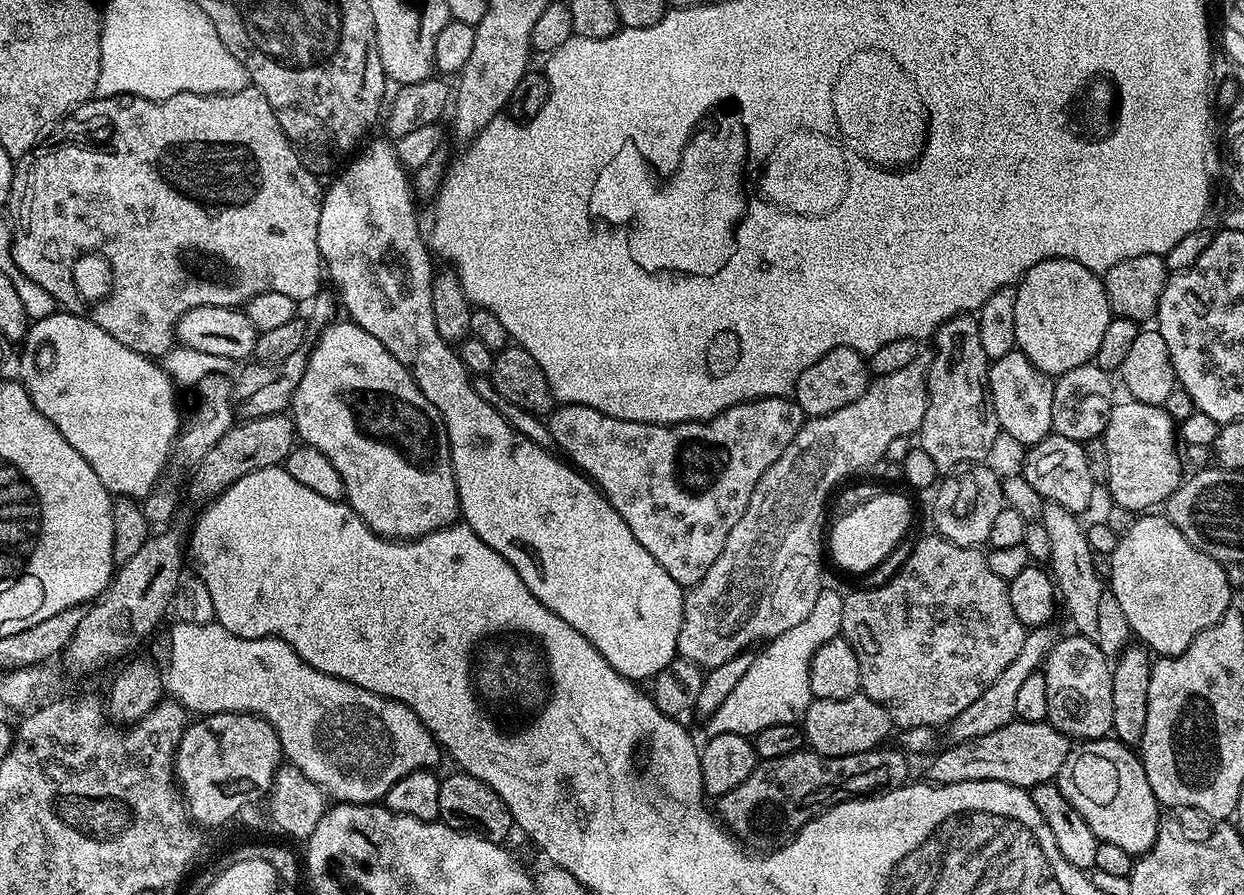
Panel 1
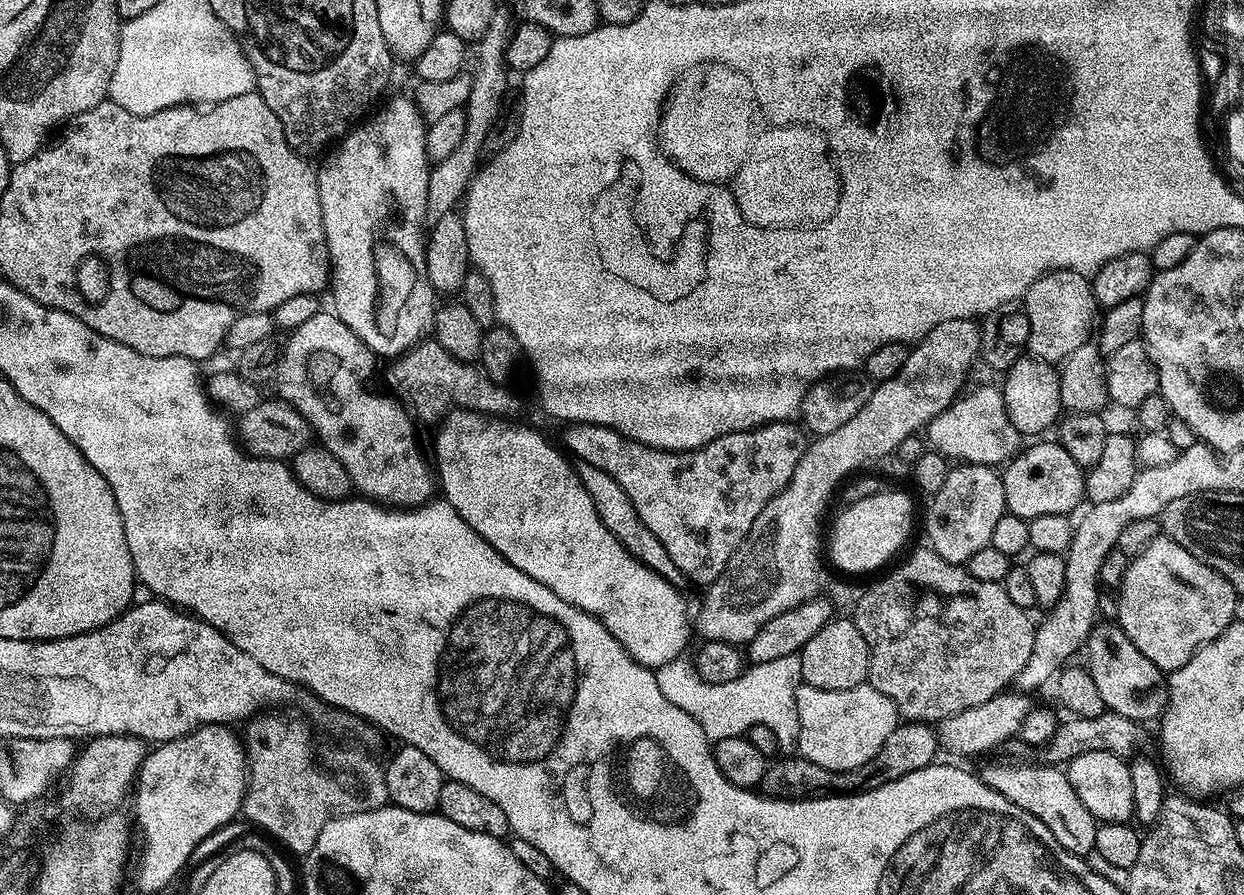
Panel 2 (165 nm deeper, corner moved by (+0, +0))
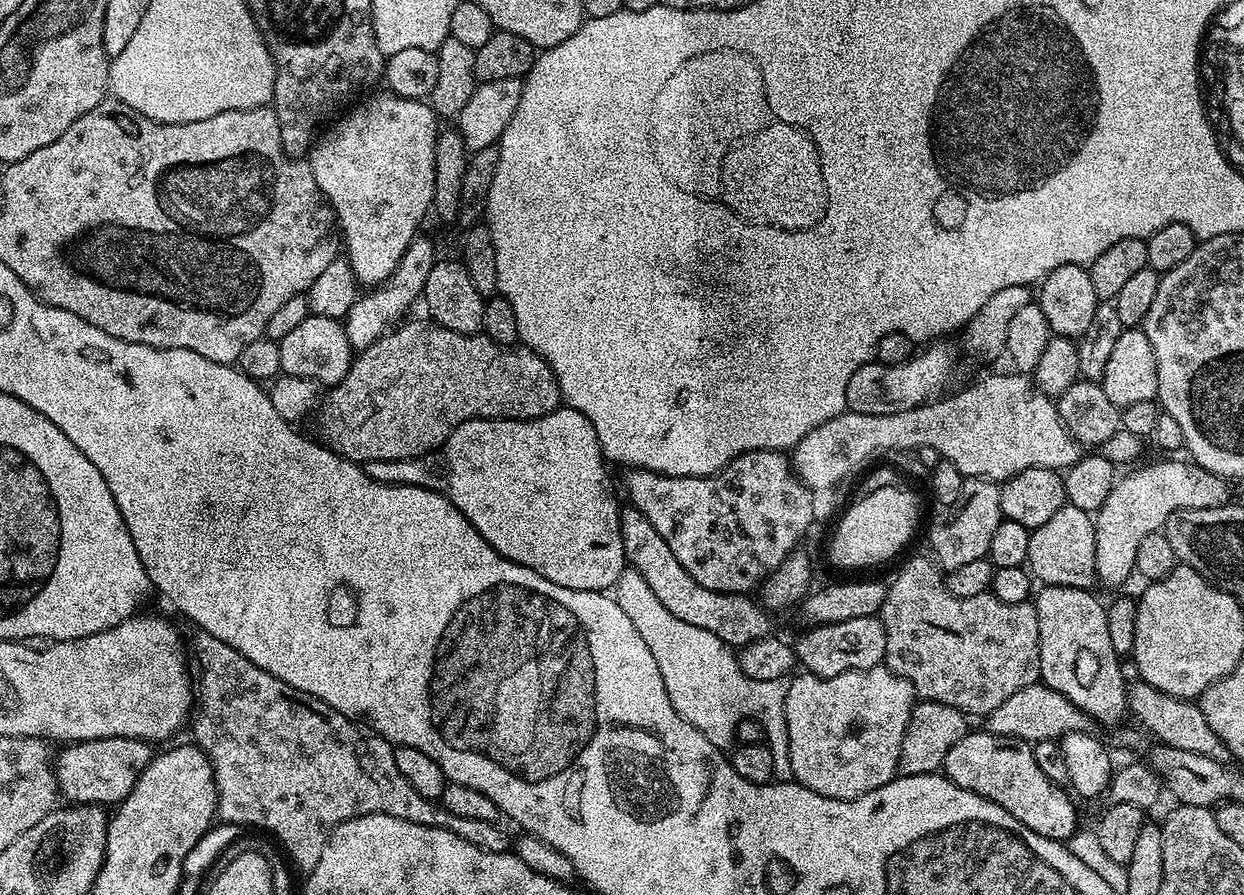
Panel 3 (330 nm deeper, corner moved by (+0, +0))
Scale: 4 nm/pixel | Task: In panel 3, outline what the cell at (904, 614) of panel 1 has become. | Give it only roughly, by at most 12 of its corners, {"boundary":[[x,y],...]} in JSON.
{"boundary":[[927,555],[878,613],[920,700],[987,717],[1040,680],[1036,605],[958,598]]}

